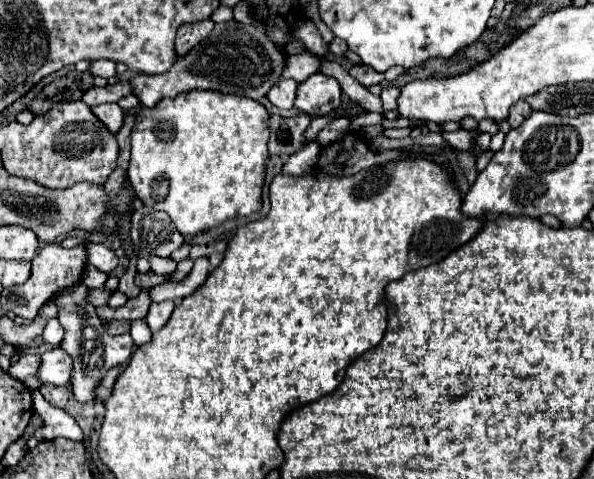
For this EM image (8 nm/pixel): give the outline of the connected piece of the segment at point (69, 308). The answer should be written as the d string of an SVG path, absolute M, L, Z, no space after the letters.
M84 283L64 289L54 301L56 301L56 305L62 305L58 319L66 331L60 347L72 357L72 381L68 383L68 389L76 397L78 403L90 403L96 399L96 387L106 377L108 369L122 365L126 359L130 359L134 341L128 333L114 335L114 337L106 333L104 323L96 315L96 309L86 303Z

